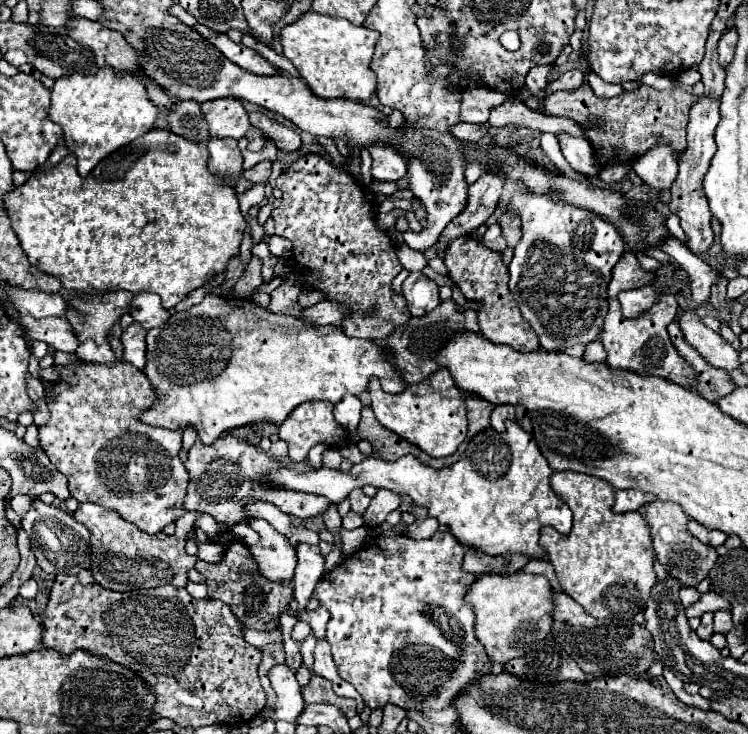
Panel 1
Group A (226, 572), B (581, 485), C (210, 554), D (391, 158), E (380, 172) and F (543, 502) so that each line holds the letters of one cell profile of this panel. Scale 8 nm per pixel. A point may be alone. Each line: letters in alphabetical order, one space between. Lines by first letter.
A
B
C
D E
F

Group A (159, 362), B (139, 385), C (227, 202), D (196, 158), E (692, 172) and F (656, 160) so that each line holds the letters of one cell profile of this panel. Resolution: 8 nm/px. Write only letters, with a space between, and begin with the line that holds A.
A
B
C D
E
F

